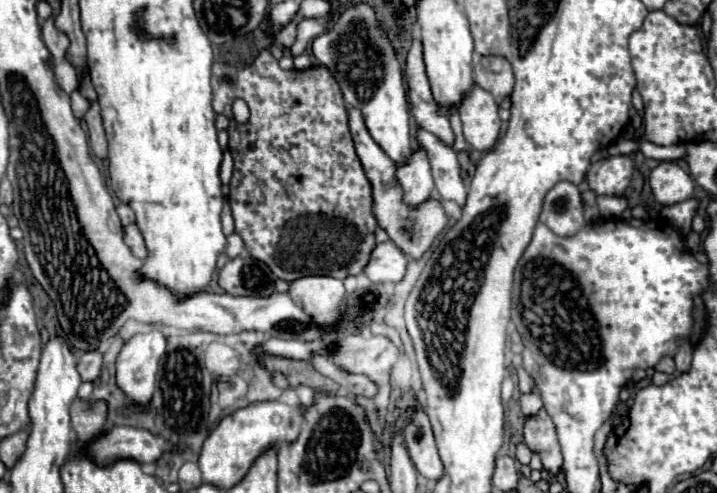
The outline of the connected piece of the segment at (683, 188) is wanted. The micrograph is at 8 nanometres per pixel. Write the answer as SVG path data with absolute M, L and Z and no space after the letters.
M664 161L650 173L650 187L660 205L682 203L692 197L692 177L674 161Z

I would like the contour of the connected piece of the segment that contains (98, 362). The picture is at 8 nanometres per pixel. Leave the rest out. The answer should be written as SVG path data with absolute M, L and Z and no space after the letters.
M98 349L80 353L82 381L96 381L100 377L100 367L102 367L102 353Z

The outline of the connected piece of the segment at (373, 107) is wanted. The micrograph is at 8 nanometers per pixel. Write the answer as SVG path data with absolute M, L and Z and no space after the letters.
M354 3L344 9L332 27L312 41L312 53L338 81L346 105L360 109L372 139L396 165L404 163L412 153L408 91L388 31L374 9L368 3Z

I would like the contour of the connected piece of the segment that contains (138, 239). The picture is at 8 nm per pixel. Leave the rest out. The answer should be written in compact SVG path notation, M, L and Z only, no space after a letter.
M128 225L124 227L124 243L130 247L130 251L138 257L138 259L146 259L148 255L148 249L144 245L144 239L142 239L142 233L136 225Z

